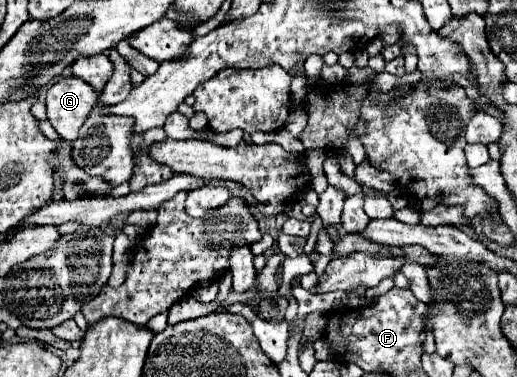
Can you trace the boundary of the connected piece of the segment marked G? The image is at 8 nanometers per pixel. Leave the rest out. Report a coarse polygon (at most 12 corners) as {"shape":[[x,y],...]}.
{"shape":[[60,79],[46,93],[48,121],[74,141],[96,101],[92,85]]}

